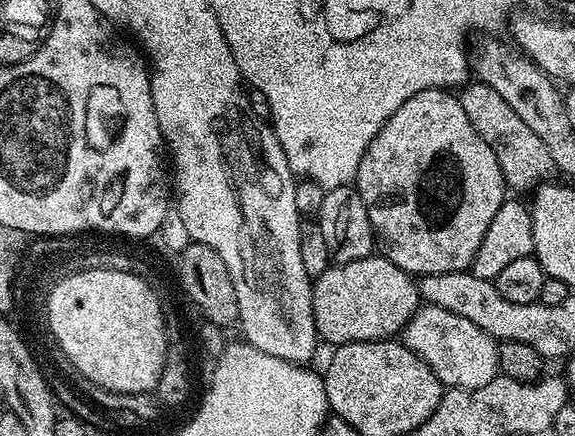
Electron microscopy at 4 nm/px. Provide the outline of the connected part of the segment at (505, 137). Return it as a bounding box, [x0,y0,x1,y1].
[458,80,556,192]

